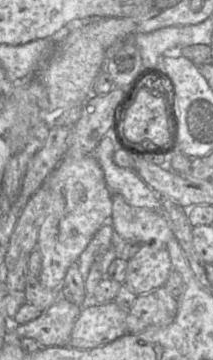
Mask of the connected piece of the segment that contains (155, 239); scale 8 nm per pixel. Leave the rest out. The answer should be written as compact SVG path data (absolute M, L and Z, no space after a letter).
M112 193L112 214L110 219L115 235L123 241L135 240L166 247L167 242L174 237L170 223L163 213L146 207L131 206L119 194Z

